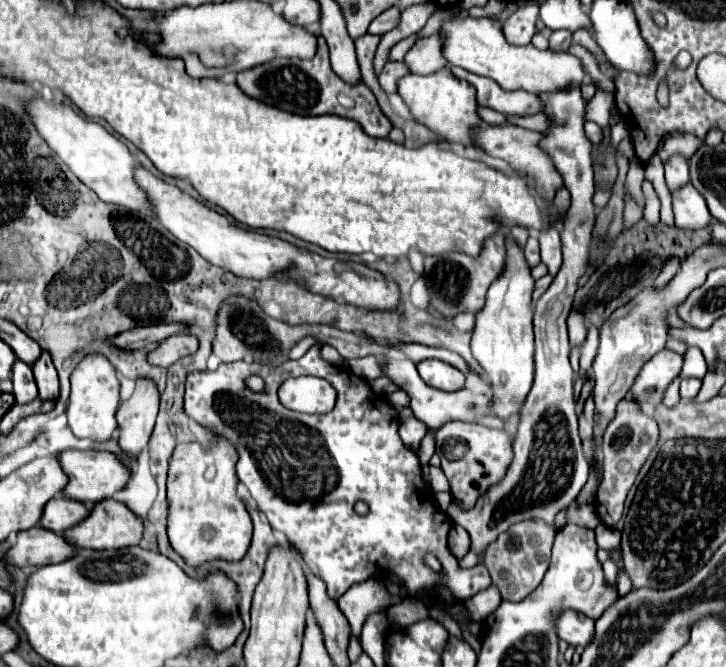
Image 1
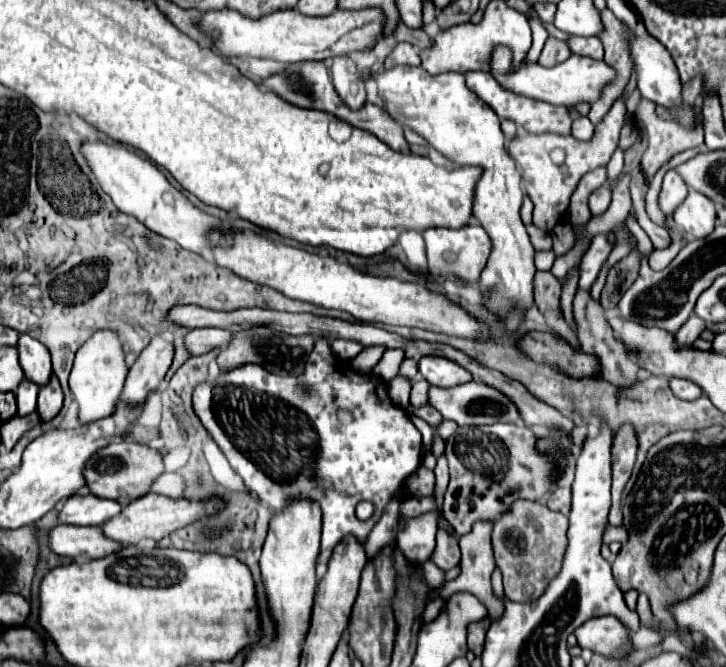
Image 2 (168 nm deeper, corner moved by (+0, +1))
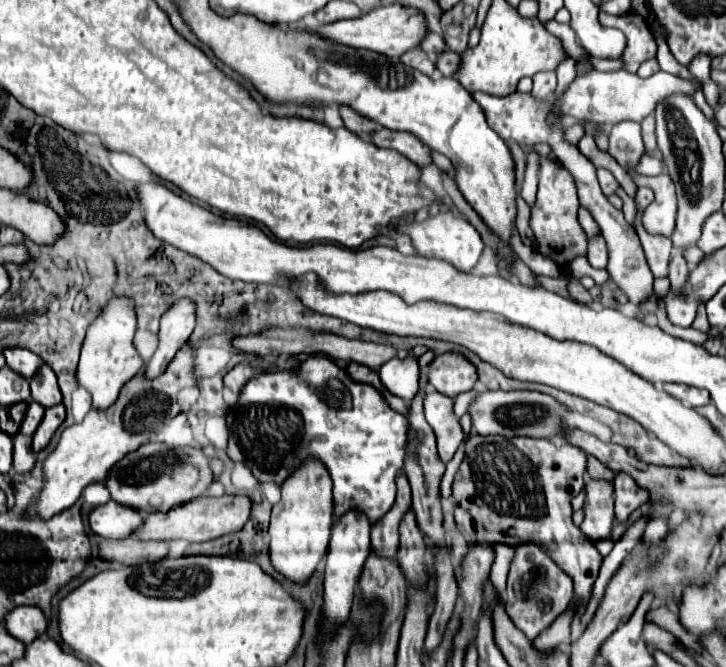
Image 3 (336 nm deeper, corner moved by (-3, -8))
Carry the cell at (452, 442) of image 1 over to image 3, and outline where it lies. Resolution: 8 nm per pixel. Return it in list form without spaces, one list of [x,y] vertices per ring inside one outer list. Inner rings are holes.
[[[472,434],[466,442],[464,442],[464,460],[458,468],[458,480],[454,480],[452,484],[452,506],[454,506],[454,520],[456,524],[464,530],[464,534],[470,538],[470,544],[494,544],[494,542],[502,542],[502,544],[520,544],[520,542],[538,542],[538,544],[544,544],[550,552],[550,556],[556,560],[556,564],[568,572],[574,580],[574,602],[578,606],[578,612],[582,612],[580,608],[584,606],[584,602],[588,600],[590,592],[592,592],[592,584],[594,580],[598,578],[598,568],[602,564],[602,556],[598,554],[596,546],[592,546],[586,536],[580,532],[580,528],[574,526],[572,522],[572,508],[570,508],[570,500],[574,494],[582,492],[582,478],[584,478],[584,468],[586,468],[586,454],[582,450],[578,450],[576,446],[570,446],[570,444],[564,444],[564,446],[556,446],[552,444],[550,440],[542,440],[542,438],[524,438],[524,436],[512,436],[512,438],[506,438],[506,436],[478,436],[478,434]]]

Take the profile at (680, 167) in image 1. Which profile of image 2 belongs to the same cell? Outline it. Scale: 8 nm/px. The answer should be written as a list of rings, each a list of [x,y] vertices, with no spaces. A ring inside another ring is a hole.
[[[667,171],[663,177],[661,193],[659,193],[659,207],[665,215],[673,215],[673,211],[683,203],[687,197],[687,185],[675,171]]]

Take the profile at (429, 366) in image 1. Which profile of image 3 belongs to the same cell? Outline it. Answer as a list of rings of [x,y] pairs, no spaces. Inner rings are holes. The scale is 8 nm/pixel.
[[[440,354],[426,368],[428,382],[448,398],[470,392],[476,384],[476,368],[460,354]]]

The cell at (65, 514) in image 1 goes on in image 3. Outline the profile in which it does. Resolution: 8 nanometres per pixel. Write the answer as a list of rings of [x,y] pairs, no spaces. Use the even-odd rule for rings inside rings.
[[[108,502],[96,506],[88,514],[90,530],[106,540],[122,540],[128,538],[138,526],[142,526],[142,516],[132,508],[126,508],[116,502]]]

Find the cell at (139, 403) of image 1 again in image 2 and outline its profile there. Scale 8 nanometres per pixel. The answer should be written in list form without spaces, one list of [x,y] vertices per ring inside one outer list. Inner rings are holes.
[[[161,333],[155,335],[131,365],[121,397],[127,403],[143,401],[151,389],[159,387],[161,379],[171,367],[173,353],[175,353],[173,343]]]

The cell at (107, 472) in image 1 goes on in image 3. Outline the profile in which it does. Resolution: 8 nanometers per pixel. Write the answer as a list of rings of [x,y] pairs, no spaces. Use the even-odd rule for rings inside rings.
[[[160,442],[142,444],[142,448],[124,456],[110,468],[104,484],[114,502],[138,510],[142,516],[148,512],[166,512],[186,500],[202,496],[212,482],[208,456],[200,448],[168,448]]]

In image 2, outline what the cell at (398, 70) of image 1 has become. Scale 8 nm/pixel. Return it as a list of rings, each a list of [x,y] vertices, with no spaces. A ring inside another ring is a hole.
[[[397,43],[397,47],[385,57],[385,67],[395,65],[421,65],[419,51],[411,43]]]

